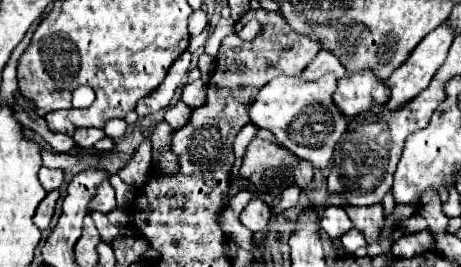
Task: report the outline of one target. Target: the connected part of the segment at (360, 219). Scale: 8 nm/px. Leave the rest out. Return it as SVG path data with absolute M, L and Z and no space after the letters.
M370 205L370 207L344 207L348 217L352 219L354 227L358 227L364 237L367 245L378 243L382 229L384 229L384 209L382 205Z

